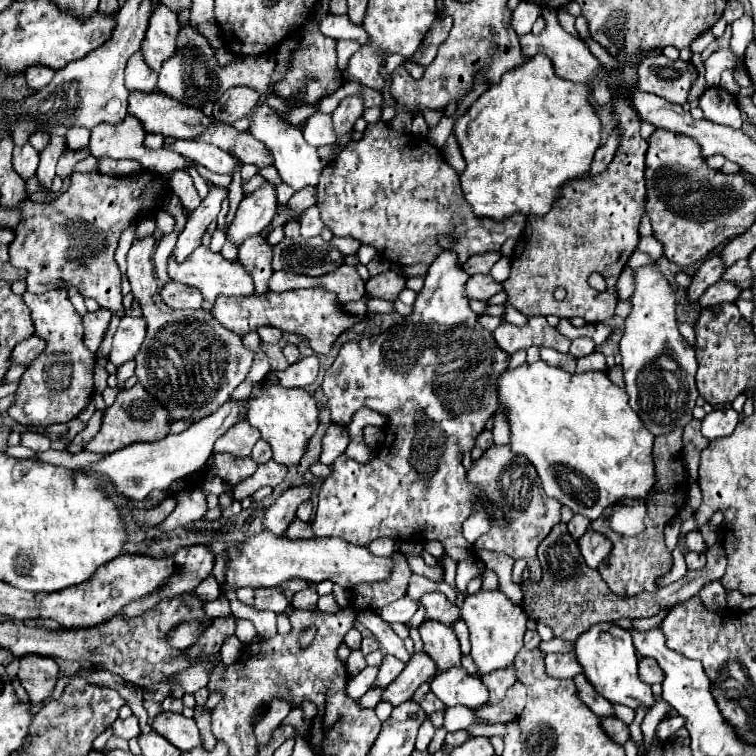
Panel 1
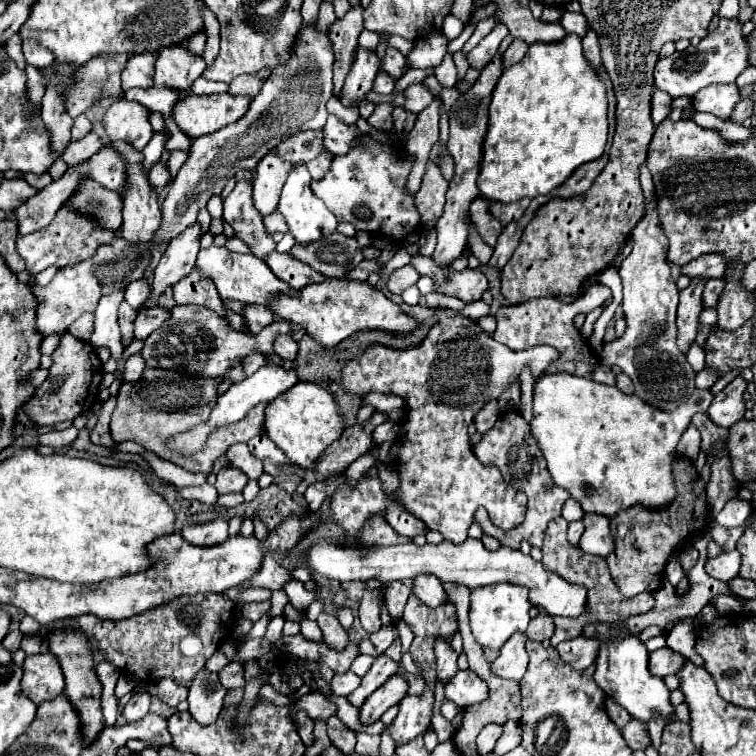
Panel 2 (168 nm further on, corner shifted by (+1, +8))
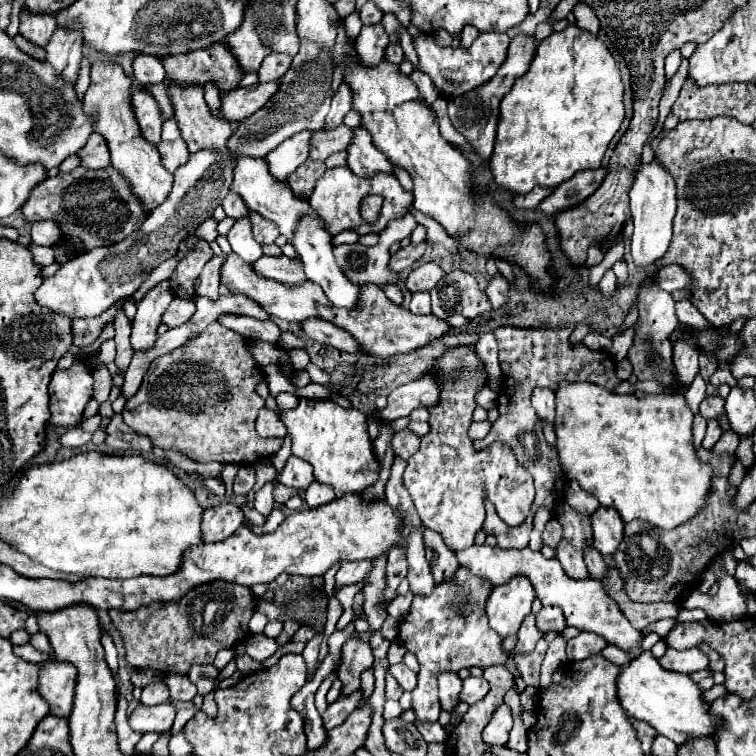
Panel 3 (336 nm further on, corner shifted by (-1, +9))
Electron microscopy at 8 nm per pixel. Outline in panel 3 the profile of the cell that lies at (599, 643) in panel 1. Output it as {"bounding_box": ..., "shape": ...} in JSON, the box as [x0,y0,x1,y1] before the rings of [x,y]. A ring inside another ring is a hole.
{"bounding_box":[617,650,717,744],"shape":[[[643,650],[639,658],[633,658],[627,666],[621,666],[617,678],[617,696],[623,710],[637,720],[645,720],[659,734],[667,736],[675,744],[683,744],[697,736],[711,736],[717,728],[717,720],[707,714],[709,704],[703,702],[701,690],[687,674],[669,672],[659,666],[651,650]]]}

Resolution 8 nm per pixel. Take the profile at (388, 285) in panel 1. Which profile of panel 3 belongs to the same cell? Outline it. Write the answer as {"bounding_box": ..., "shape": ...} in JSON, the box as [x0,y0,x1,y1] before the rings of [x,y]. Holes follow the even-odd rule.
{"bounding_box":[405,262,443,292],"shape":[[[427,262],[427,264],[421,264],[417,268],[413,268],[409,272],[409,276],[405,278],[405,290],[407,292],[419,292],[419,290],[431,290],[439,278],[443,276],[443,270],[435,264],[435,262]]]}

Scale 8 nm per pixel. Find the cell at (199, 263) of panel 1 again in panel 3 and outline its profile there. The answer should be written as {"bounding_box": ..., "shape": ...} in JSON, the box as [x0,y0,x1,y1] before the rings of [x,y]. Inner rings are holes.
{"bounding_box":[221,252,331,322],"shape":[[[231,252],[225,262],[223,262],[223,270],[221,270],[221,284],[229,288],[231,294],[243,294],[255,302],[259,302],[259,306],[263,306],[271,316],[277,316],[277,318],[283,318],[287,322],[303,322],[307,318],[315,318],[317,312],[315,312],[315,302],[321,302],[321,304],[331,304],[327,302],[327,296],[323,294],[321,286],[307,280],[303,284],[297,284],[297,286],[287,286],[287,284],[281,284],[281,282],[275,282],[275,280],[269,280],[269,278],[263,278],[259,274],[255,274],[253,266],[243,262],[235,252]]]}

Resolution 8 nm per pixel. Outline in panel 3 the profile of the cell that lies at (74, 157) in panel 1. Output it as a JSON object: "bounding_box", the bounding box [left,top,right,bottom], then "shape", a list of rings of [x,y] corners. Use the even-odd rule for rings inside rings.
{"bounding_box":[77,132,111,168],"shape":[[[97,132],[91,134],[91,138],[83,146],[83,150],[77,152],[77,156],[81,160],[81,166],[87,166],[87,168],[105,168],[111,162],[107,142]]]}

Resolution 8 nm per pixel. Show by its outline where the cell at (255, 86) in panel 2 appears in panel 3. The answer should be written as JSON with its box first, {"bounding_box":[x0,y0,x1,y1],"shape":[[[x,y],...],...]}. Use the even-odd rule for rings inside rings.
{"bounding_box":[257,54,291,84],"shape":[[[271,54],[271,56],[267,56],[263,60],[259,72],[257,72],[257,76],[259,76],[257,84],[273,82],[273,80],[281,78],[287,72],[289,66],[291,66],[291,56],[287,56],[287,54]]]}

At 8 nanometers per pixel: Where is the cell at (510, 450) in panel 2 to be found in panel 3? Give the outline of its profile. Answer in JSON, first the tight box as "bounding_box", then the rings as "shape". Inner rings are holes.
{"bounding_box":[473,326,619,548],"shape":[[[499,326],[495,330],[495,338],[499,344],[499,364],[503,370],[503,388],[497,398],[499,408],[499,420],[491,426],[491,432],[483,438],[473,442],[475,450],[483,450],[493,442],[505,442],[511,446],[511,450],[517,456],[517,462],[527,468],[527,472],[535,480],[535,504],[531,506],[531,514],[521,526],[505,526],[505,524],[483,524],[483,532],[493,534],[497,538],[497,544],[501,548],[525,548],[529,542],[529,532],[533,528],[533,518],[539,508],[551,510],[555,514],[557,506],[563,500],[565,494],[565,474],[559,466],[557,452],[547,444],[541,432],[541,420],[537,418],[533,406],[531,406],[531,392],[535,386],[547,386],[551,390],[557,388],[561,380],[587,380],[593,384],[599,384],[607,390],[613,390],[619,378],[615,376],[615,358],[607,352],[595,352],[589,350],[585,344],[571,344],[569,336],[573,332],[573,326],[563,328],[513,328],[513,326]]]}

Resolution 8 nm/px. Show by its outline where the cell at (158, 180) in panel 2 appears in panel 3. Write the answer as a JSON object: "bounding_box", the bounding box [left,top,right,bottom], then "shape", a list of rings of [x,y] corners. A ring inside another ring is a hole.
{"bounding_box":[157,138,189,172],"shape":[[[177,138],[175,142],[159,142],[157,148],[159,148],[161,160],[163,160],[163,166],[167,172],[175,172],[189,158],[189,150],[187,150],[187,144],[183,142],[183,138]]]}

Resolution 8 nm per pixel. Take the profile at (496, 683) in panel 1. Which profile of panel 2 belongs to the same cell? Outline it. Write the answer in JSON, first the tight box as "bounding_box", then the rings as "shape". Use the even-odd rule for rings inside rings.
{"bounding_box":[491,633,529,681],"shape":[[[517,633],[513,635],[503,647],[499,657],[491,663],[491,669],[495,675],[503,677],[503,679],[511,679],[511,681],[519,681],[525,675],[527,669],[527,661],[529,655],[525,651],[525,643],[527,643],[527,635],[525,633]]]}

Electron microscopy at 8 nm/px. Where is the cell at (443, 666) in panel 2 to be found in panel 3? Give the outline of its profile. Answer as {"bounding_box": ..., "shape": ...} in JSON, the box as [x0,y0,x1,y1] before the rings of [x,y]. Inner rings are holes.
{"bounding_box":[439,672,461,710],"shape":[[[443,672],[439,674],[439,700],[443,710],[453,710],[459,702],[461,692],[461,678],[455,672]]]}

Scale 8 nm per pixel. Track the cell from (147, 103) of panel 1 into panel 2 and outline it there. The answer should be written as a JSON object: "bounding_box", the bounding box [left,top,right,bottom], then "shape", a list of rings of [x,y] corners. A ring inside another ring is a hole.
{"bounding_box":[173,95,251,135],"shape":[[[191,95],[175,103],[173,119],[183,133],[209,135],[221,127],[239,121],[249,109],[251,97],[235,95]]]}

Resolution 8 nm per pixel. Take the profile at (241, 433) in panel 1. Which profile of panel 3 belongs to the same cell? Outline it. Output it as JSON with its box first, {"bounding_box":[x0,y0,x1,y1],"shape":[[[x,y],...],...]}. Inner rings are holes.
{"bounding_box":[121,322,281,464],"shape":[[[211,322],[211,326],[207,326],[207,330],[203,330],[195,340],[173,350],[171,354],[157,358],[151,364],[137,394],[125,402],[125,406],[133,408],[125,408],[121,416],[135,434],[149,436],[153,446],[165,452],[181,452],[199,464],[213,460],[221,464],[253,464],[259,456],[271,456],[281,446],[281,440],[265,440],[255,432],[257,412],[265,406],[263,398],[255,392],[255,386],[261,378],[263,374],[249,354],[243,336],[235,334],[233,330],[225,330],[225,326],[219,322]]]}

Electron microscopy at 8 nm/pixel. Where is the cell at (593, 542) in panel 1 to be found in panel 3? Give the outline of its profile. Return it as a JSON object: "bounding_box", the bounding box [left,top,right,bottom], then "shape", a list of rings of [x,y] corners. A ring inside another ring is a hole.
{"bounding_box":[591,508,623,556],"shape":[[[597,508],[591,514],[593,548],[603,556],[611,556],[623,540],[623,520],[613,508]]]}

